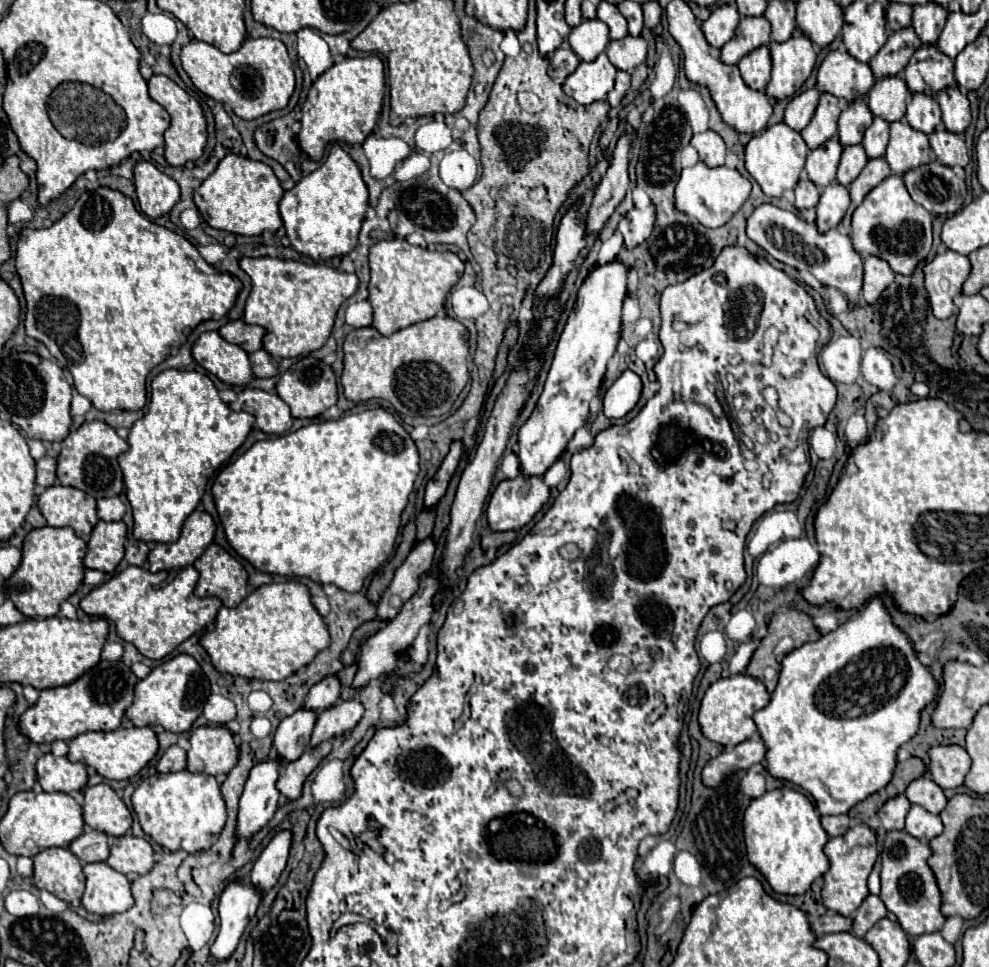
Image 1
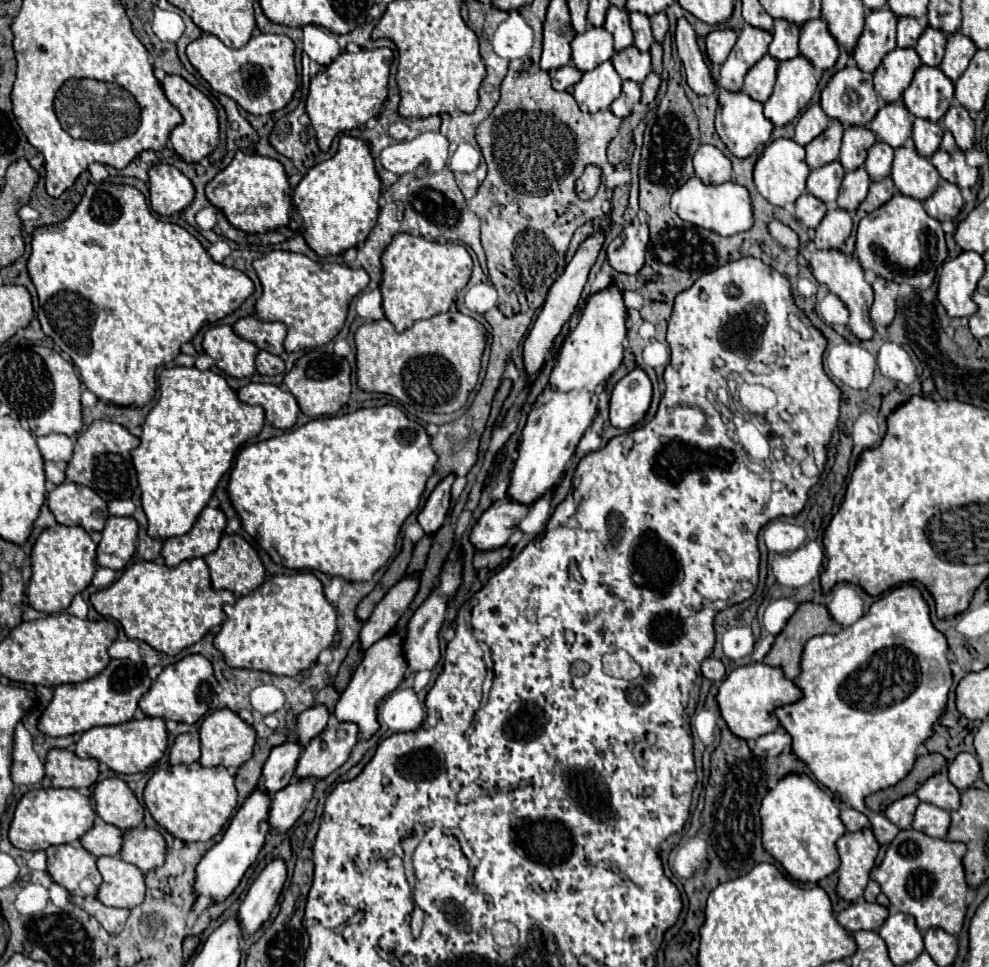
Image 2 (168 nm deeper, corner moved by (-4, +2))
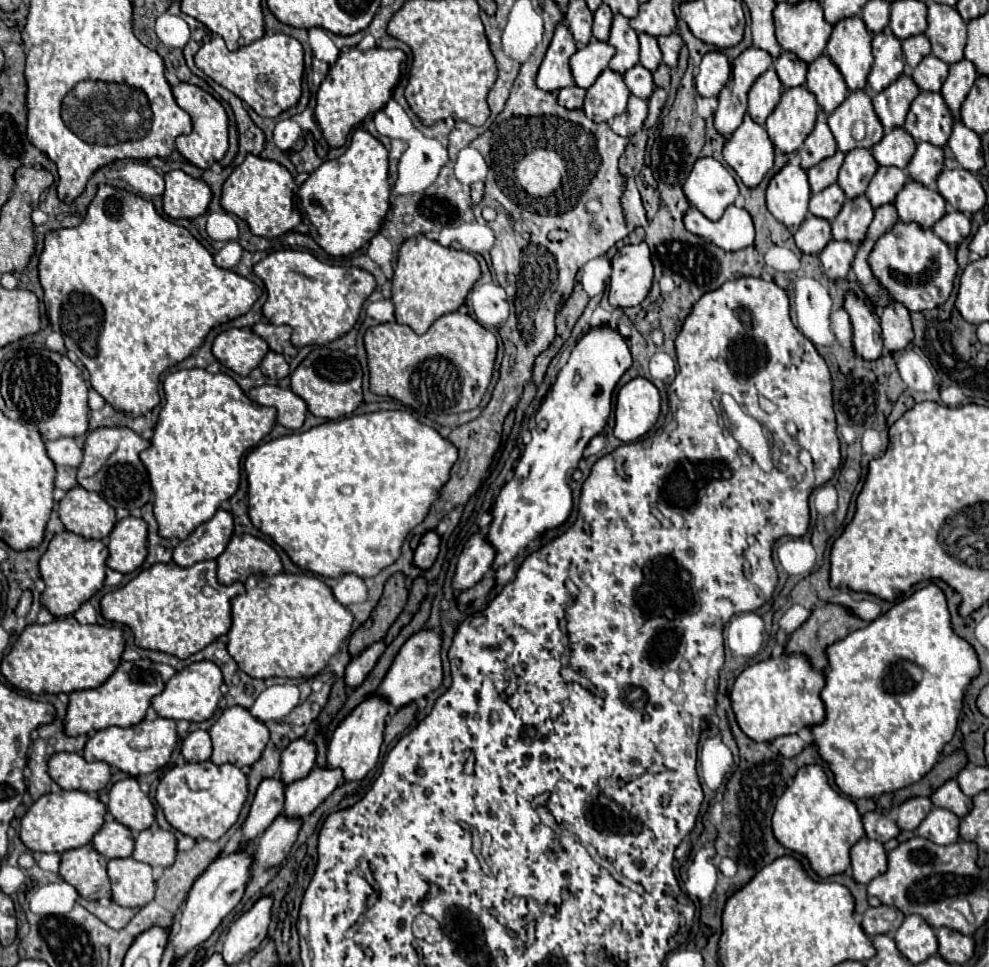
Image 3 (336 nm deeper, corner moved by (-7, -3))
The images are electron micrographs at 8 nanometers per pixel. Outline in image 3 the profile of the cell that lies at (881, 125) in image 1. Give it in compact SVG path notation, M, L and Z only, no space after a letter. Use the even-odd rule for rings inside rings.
M879 167L875 179L871 179L871 187L867 189L867 199L871 207L879 209L887 203L893 203L907 181L909 177L905 175L905 171L899 171L897 167Z

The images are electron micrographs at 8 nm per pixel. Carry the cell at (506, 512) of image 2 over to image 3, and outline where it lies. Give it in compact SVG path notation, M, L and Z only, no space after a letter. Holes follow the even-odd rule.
M475 533L465 543L465 547L457 559L451 587L459 593L471 589L475 583L479 583L491 571L493 559L495 559L495 549L487 543L487 539L483 535Z

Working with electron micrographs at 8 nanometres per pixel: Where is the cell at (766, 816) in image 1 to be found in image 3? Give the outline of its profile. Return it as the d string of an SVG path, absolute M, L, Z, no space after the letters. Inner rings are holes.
M805 765L797 771L793 783L785 789L775 805L771 827L779 843L807 857L809 865L821 877L843 873L851 865L849 849L865 835L855 801L837 793L829 785L821 765Z

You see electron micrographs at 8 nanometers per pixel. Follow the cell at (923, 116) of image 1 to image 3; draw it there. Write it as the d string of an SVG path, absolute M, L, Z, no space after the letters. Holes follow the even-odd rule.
M919 143L913 159L907 165L907 175L925 187L931 187L945 169L943 167L945 153L947 149L931 147L931 143Z

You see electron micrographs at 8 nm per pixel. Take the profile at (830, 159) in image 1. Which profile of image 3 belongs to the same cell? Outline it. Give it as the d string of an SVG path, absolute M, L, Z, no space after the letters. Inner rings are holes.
M831 185L827 187L827 191L821 191L819 195L813 195L809 201L809 213L821 219L827 219L829 223L837 217L837 213L841 211L845 199L843 199L843 191L839 191L839 185Z

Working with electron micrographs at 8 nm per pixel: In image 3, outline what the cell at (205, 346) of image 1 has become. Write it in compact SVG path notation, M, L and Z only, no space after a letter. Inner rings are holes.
M249 327L227 329L213 341L213 355L217 361L239 375L249 375L257 369L267 351L267 341L255 335Z

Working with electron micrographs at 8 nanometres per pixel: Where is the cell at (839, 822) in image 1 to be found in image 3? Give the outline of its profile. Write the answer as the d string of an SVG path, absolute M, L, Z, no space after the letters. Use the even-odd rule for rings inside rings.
M867 813L863 817L865 823L865 833L869 839L875 839L879 843L887 843L889 839L895 839L899 835L899 827L895 821L885 817L883 813Z

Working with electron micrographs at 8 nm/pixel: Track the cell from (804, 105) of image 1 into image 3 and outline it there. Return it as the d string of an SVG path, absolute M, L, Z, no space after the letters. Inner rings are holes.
M817 121L813 133L805 139L803 147L799 149L801 155L801 167L807 171L811 167L815 167L819 161L833 157L837 153L837 143L831 135L831 129L827 127L827 123Z

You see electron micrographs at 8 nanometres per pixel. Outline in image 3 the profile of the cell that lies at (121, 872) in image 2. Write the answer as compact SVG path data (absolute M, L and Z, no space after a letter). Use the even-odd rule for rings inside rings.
M133 857L109 859L109 877L115 903L123 907L143 907L153 899L155 881L151 865Z

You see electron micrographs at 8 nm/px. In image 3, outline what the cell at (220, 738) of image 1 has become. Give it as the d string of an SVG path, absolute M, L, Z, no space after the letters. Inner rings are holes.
M229 707L221 713L221 717L217 719L217 723L209 729L211 741L213 741L213 755L211 761L215 765L223 765L223 763L235 763L235 767L251 767L263 753L267 741L269 741L269 729L265 723L261 723L259 719L255 719L249 709L245 707Z

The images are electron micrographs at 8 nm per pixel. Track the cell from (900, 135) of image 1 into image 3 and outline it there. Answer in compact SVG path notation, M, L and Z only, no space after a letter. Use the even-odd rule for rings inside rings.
M909 181L907 187L899 191L895 209L899 221L917 223L921 229L931 229L947 213L945 199L929 187L919 187L915 181Z

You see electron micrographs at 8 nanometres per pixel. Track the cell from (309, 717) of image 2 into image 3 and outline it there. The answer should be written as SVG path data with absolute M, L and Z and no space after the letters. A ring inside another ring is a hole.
M305 737L293 741L281 755L281 781L283 785L291 785L303 777L309 775L309 771L315 765L315 743L307 741Z

